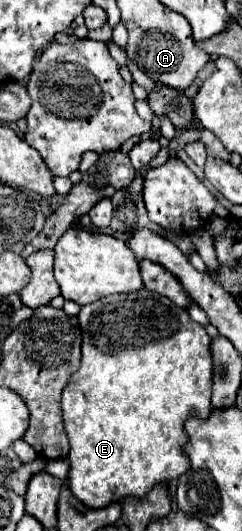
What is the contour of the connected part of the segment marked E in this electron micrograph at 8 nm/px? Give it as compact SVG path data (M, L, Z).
M145 288L139 292L133 292L133 294L107 296L93 304L87 304L81 308L77 318L79 318L79 326L83 332L81 366L75 374L71 374L71 380L67 382L67 386L63 390L63 400L61 400L63 424L65 424L65 432L67 432L69 446L71 446L69 448L71 468L67 474L67 486L75 494L75 498L79 498L83 504L87 504L87 508L105 508L107 504L119 502L127 496L143 500L155 486L169 486L175 478L179 478L189 468L189 460L183 454L183 444L187 442L183 424L191 410L195 410L199 414L199 418L207 418L211 412L211 374L213 374L213 362L211 362L211 354L209 354L211 338L207 336L207 332L201 324L197 324L189 318L185 308L179 308L169 298L153 294Z

